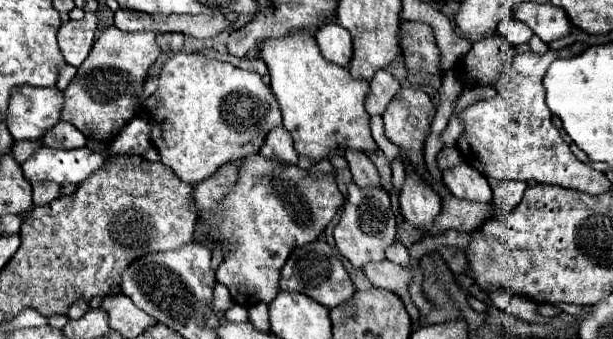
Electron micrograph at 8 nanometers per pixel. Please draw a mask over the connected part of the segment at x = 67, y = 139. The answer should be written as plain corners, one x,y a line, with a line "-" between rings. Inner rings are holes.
59,121
45,133
43,143
53,149
79,149
85,147
87,139
77,127
73,127
73,123

